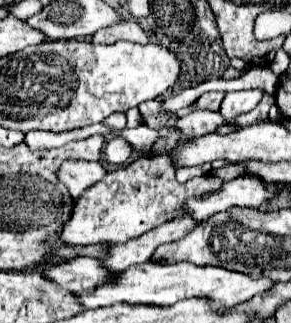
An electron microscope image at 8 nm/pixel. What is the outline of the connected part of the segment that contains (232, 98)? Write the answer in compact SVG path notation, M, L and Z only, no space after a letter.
M252 89L252 91L232 91L232 93L226 93L224 101L222 101L222 107L220 107L220 113L232 123L234 117L238 117L240 113L246 113L250 109L254 109L260 99L262 99L262 91L260 89Z

